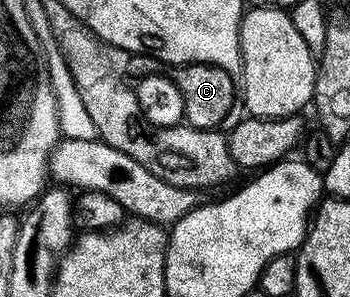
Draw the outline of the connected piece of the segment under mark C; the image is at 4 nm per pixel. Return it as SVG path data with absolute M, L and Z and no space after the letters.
M150 54L129 55L124 62L127 79L137 82L150 74L164 74L175 82L182 94L185 123L197 130L217 129L229 116L235 100L238 100L238 86L235 77L219 66L206 63L177 63L167 66Z

